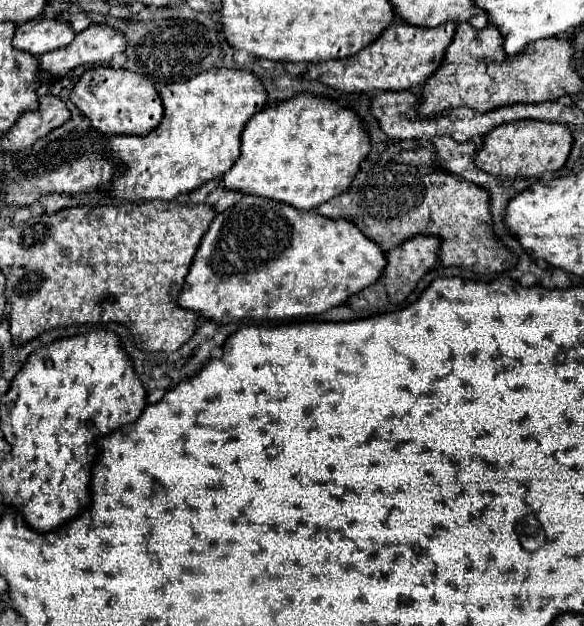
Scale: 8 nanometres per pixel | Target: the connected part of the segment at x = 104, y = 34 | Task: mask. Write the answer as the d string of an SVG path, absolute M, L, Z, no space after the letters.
M95 23L85 31L77 33L71 45L41 55L39 67L43 69L45 83L47 83L55 77L53 73L65 75L69 69L75 69L85 63L107 65L111 57L123 53L127 45L129 41L121 31L109 27L107 23Z

